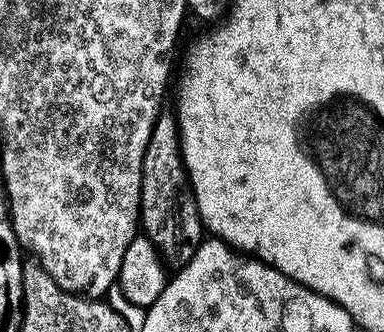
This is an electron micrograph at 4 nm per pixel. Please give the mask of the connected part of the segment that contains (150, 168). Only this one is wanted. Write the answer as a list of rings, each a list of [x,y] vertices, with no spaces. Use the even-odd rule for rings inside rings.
[[[159,113],[156,124],[152,128],[152,136],[148,140],[148,148],[144,148],[144,164],[142,165],[142,191],[140,192],[140,230],[147,240],[158,249],[162,261],[170,268],[181,268],[192,260],[198,246],[204,240],[202,217],[196,204],[194,189],[182,159],[182,141],[178,138],[178,119],[173,113]]]

